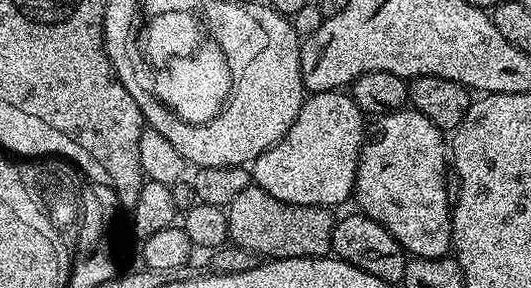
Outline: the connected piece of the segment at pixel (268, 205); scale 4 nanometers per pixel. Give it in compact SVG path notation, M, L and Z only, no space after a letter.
M250 184L227 208L229 242L247 248L262 259L321 260L333 249L335 214L324 206L300 206L275 200L263 188Z

